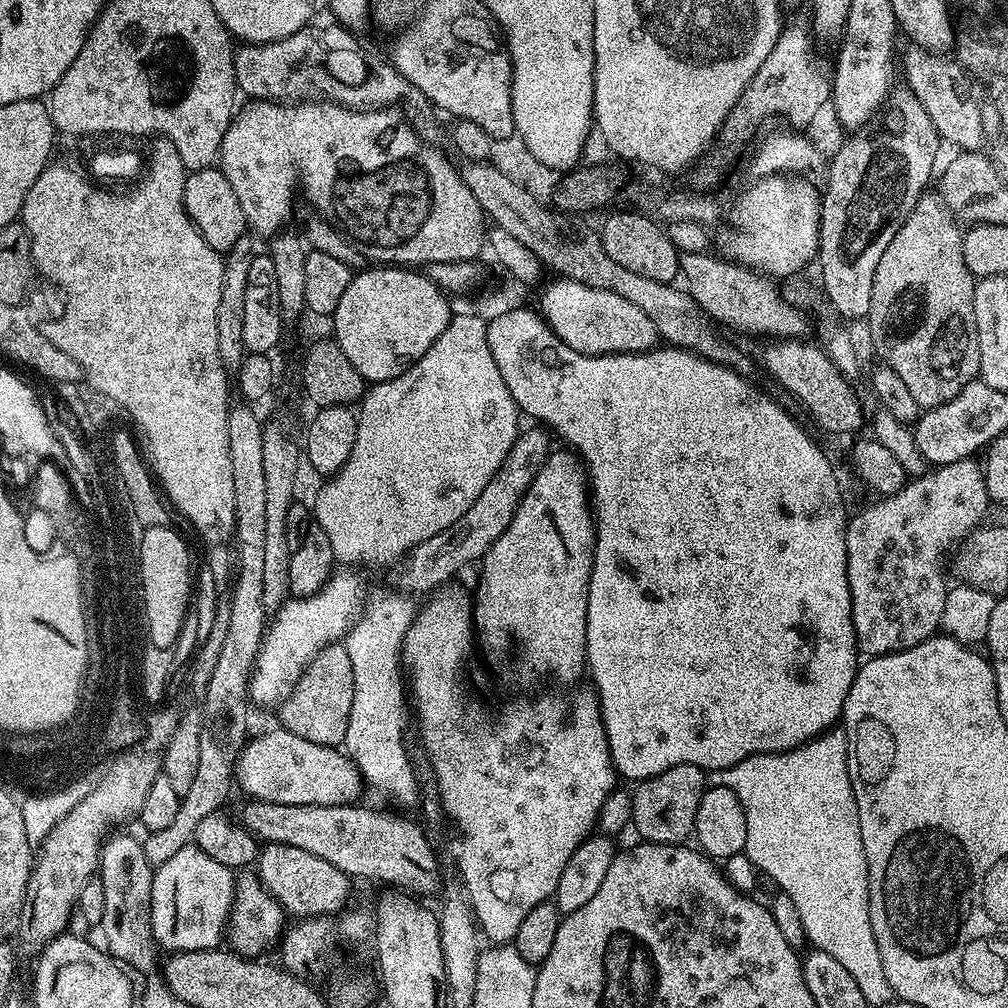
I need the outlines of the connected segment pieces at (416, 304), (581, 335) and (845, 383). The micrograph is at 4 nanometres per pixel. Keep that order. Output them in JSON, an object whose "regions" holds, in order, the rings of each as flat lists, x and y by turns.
{"regions":[[[369,266,357,271,350,286,346,286,346,294,342,294,338,306,332,311,330,323,336,331,335,342,342,346,342,354,350,358,354,370,358,370,365,381,379,382,398,378,414,362,418,362,422,354,434,346,434,342,438,342,442,330,446,330,452,321,454,309,448,305,449,297,427,275,420,273,419,276,416,272,419,271,404,266]],[[563,278,553,279,553,284,543,285,544,293,540,296,538,311,550,330,570,350,587,356,617,356,650,352,657,347,658,337,654,322,646,318,634,302,626,302,619,294,610,294,608,290,594,290,591,286,582,286,580,282]],[[776,338,764,348,760,360,764,363,764,368,808,411,808,416,824,432,856,432,860,427,865,427,864,408,860,405,860,396,852,389,853,381,849,377,842,375,838,366,828,356,823,347,816,344,803,344,805,341,800,338]]]}

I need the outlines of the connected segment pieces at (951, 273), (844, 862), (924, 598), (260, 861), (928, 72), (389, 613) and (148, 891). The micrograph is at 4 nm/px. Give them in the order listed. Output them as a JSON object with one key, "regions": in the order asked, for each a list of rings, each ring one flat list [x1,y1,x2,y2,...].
{"regions":[[[939,195,921,196,902,230,898,230,894,242,886,246,886,254,882,254,882,262,878,262,878,270,874,272,874,294,870,296,870,310,866,317,866,325,872,331,872,344,882,363,902,378,922,410,950,402,980,374,978,326,974,314,977,278,967,268,963,257,962,228,956,223,957,217]],[[833,726,827,732,821,732,805,744,799,744,789,752,767,752,761,756,751,756,742,762,738,762,733,768,718,768,709,771,706,776,707,783,713,788,726,786,738,794,738,802,742,802,742,810,746,810,746,846,743,855,761,873,764,872,777,885,779,891,784,892,794,901,794,907,798,909,798,918,802,918,802,926,808,935,808,944,812,948,820,948,826,954,831,954,858,982,862,990,862,998,866,998,869,1006,882,1006,888,1000,893,999,892,988,886,982,886,970,882,970,882,958,878,954,878,942,874,938,874,930,870,922,870,910,868,909,868,863,866,862,866,850,862,846,862,826,858,822,858,806,854,802,854,790,850,786,850,774,848,773,848,739,843,727]],[[976,458,933,467,923,476,909,479,898,494,875,502,877,504,862,509,857,516,849,519,846,534,846,570,850,582,852,621,856,647,864,658,885,656,918,646,941,627,940,619,946,610,950,587,950,581,944,577,946,561,957,545,981,527,983,520,980,519,990,509,984,470,981,461]],[[264,844,256,857,254,872,264,890,278,901,281,909,285,913,293,912,296,918,335,917,347,909,344,907,352,896,353,881,345,872,338,870,338,866,330,866,326,858,318,858,318,854,298,850,298,846]],[[909,47,909,52,902,56,902,74,908,78,907,87,911,92,922,102,922,106,928,114,930,120,934,122,934,126,938,130,941,141,945,145,953,144,956,150,966,152,979,152,985,147,986,141,984,138,984,114,981,105,976,105,974,101,967,100,960,93,960,88,956,85,956,80,952,77,952,72,943,64,941,57,934,52,927,52,925,48]],[[384,592,373,600,371,597,365,603,359,620,342,640,344,649,350,654,350,666,354,666,354,702,350,706,350,722,346,726,346,738,342,748,351,756,369,789,377,788,380,792,389,792,398,803,416,806,421,803,422,794,420,790,416,790,416,772,408,762,408,748,404,745,406,682,402,677,402,649,404,635,406,630,410,630,418,604,412,601,415,599,411,595,396,592]],[[124,830,109,835,100,846,98,875,102,890,106,890,106,903,98,932,104,935,102,944,108,955,121,965,127,966,133,973,152,972,155,968,157,971,158,968,158,945,152,937,153,871,154,865,146,858,143,843,127,836]]]}

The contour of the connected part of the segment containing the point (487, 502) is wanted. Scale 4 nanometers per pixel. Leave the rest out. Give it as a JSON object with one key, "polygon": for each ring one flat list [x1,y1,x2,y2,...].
{"polygon":[[525,427,517,436,514,446,510,446,510,454,506,454,502,466,496,471,494,478,490,478,486,490,478,494,478,502,474,502,474,506,470,506,470,510,466,510,466,514,462,514,462,518,454,522,454,526,450,526,442,534,434,534,434,538,426,538,426,542,419,544,404,557,399,565,401,589,412,594,435,593,467,564,472,564,475,560,476,563,483,561,490,546,494,546,494,542,502,538,506,526,510,526,510,518,514,518,514,510,518,510,518,502,522,502,530,482,534,482,550,451,549,433,543,427,532,427,536,428]]}

